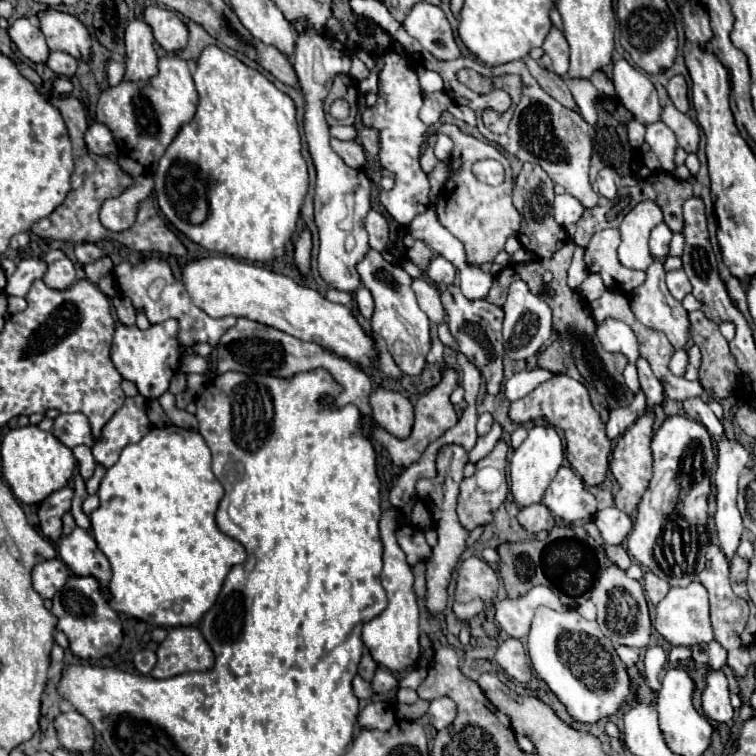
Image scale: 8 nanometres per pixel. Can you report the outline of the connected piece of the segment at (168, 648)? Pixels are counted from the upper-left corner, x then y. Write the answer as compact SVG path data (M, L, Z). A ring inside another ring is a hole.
M172 627L156 655L158 661L150 673L156 679L168 679L188 671L204 671L214 665L214 653L198 627Z

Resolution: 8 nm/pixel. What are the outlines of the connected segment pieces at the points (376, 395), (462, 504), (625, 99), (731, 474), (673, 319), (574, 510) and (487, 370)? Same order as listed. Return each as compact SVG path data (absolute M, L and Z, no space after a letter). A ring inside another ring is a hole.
M378 387L370 395L370 405L374 411L374 421L380 427L384 427L388 433L400 439L408 437L412 429L414 413L412 413L412 403L404 395Z
M476 475L464 479L460 485L460 495L458 495L460 523L468 531L472 531L478 525L490 523L492 513L504 503L506 493L508 493L506 481L502 481L496 491L482 491L476 483Z
M614 61L614 87L622 105L640 123L653 123L660 119L660 103L650 79L634 69L628 61Z
M722 437L718 441L718 455L716 455L718 469L714 473L714 485L716 485L716 515L714 515L714 519L716 519L720 547L728 557L732 557L736 553L736 547L740 543L740 535L744 531L742 517L740 517L740 511L736 507L736 493L738 493L738 477L740 477L742 469L746 467L748 459L750 459L750 453L738 439Z
M656 259L646 269L646 281L630 293L630 305L632 305L632 313L636 315L636 319L642 325L652 327L656 331L662 331L668 337L668 341L674 345L674 349L684 349L686 347L686 341L690 339L690 333L688 333L688 313L682 307L682 303L670 295L666 283L664 283L662 261Z
M560 467L552 483L548 485L542 503L564 521L592 519L596 509L596 497L588 491L582 477L572 467Z
M448 285L440 293L440 299L442 299L442 305L448 315L448 329L450 329L452 337L456 339L460 353L464 353L468 357L468 361L480 369L480 373L486 381L486 391L490 395L498 395L502 389L502 381L504 381L504 371L502 371L502 357L504 357L502 319L504 319L504 313L502 313L502 309L484 299L480 299L480 301L466 299L460 293L460 287L456 287L456 285Z

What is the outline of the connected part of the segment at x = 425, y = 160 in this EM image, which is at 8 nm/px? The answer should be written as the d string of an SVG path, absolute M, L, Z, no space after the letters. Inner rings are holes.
M430 137L428 147L426 147L426 151L422 153L422 157L420 157L420 165L422 165L424 173L430 173L430 171L434 169L434 165L436 165L436 157L434 157L434 153L432 153L432 141L434 141L434 137Z

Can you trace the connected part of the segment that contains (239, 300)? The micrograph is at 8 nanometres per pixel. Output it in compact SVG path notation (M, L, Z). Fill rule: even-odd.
M224 255L192 259L180 267L180 273L192 301L210 317L246 317L302 341L314 341L360 367L368 367L376 361L374 339L364 333L348 307L324 299L318 291L300 285L286 275Z

